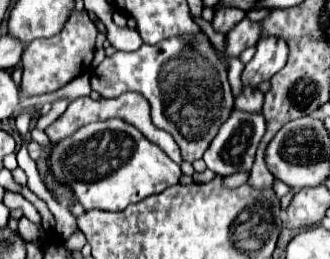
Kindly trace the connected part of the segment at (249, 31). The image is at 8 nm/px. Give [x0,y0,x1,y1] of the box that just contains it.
[226,18,262,56]

